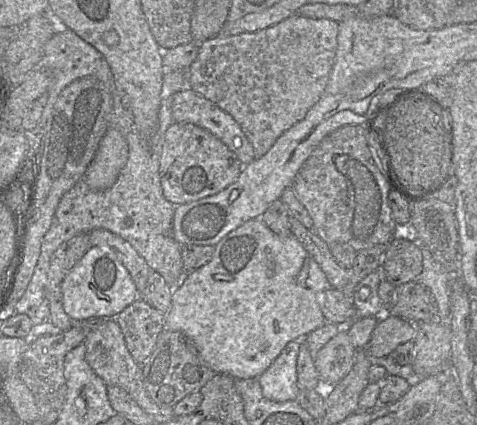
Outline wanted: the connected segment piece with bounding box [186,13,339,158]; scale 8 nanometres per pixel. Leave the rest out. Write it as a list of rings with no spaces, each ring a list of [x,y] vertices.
[[[296,13],[281,21],[277,25],[269,28],[231,36],[214,36],[201,43],[196,59],[190,65],[188,70],[186,70],[188,87],[197,94],[216,104],[226,113],[230,114],[239,124],[242,131],[251,142],[255,151],[256,158],[260,158],[271,149],[271,147],[284,132],[290,129],[297,122],[303,120],[307,112],[322,97],[334,65],[338,43],[338,33],[339,23],[334,20],[326,18],[309,18]]]

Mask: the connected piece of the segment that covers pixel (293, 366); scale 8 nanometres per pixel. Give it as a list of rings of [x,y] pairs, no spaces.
[[[300,341],[287,343],[272,364],[258,377],[263,396],[271,401],[295,400],[297,385],[297,358]]]

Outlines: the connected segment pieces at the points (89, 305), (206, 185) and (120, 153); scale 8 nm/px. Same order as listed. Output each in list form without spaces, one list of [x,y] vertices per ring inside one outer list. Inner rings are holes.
[[[92,246],[71,269],[61,285],[62,305],[71,320],[115,318],[138,298],[138,290],[125,266],[108,246]]]
[[[174,123],[165,134],[159,163],[162,192],[173,205],[181,205],[215,195],[235,183],[244,165],[220,139],[190,123]]]
[[[108,128],[82,179],[91,190],[105,191],[116,182],[127,159],[126,138],[117,129]]]

